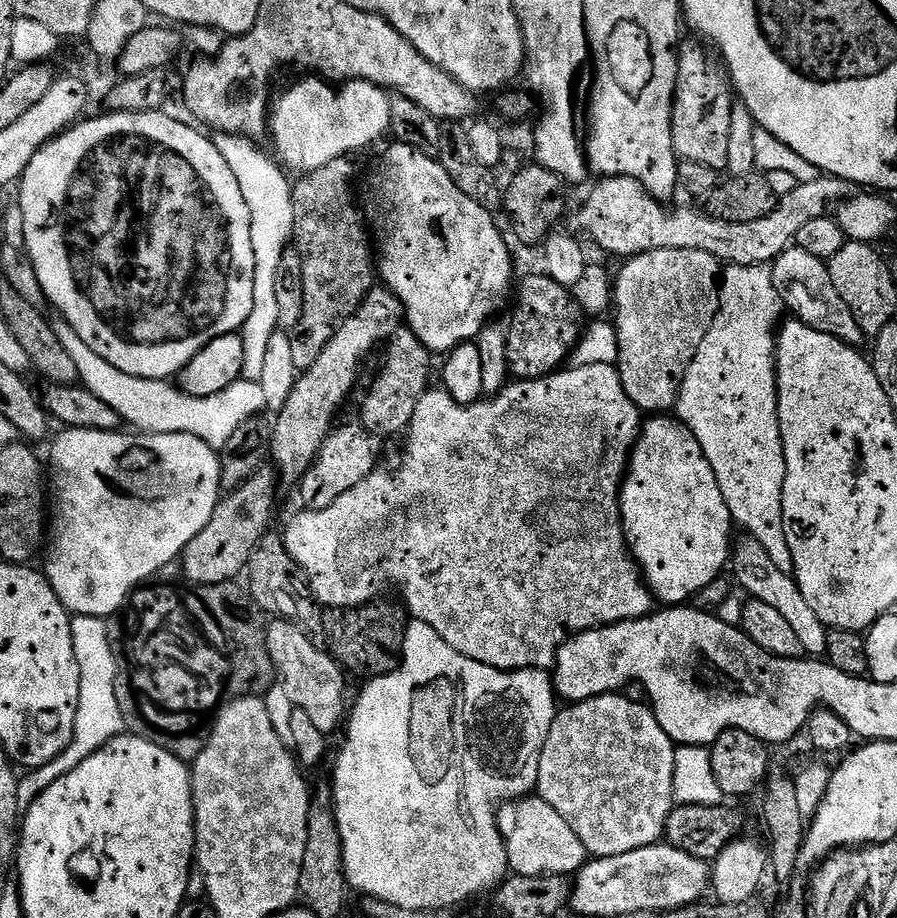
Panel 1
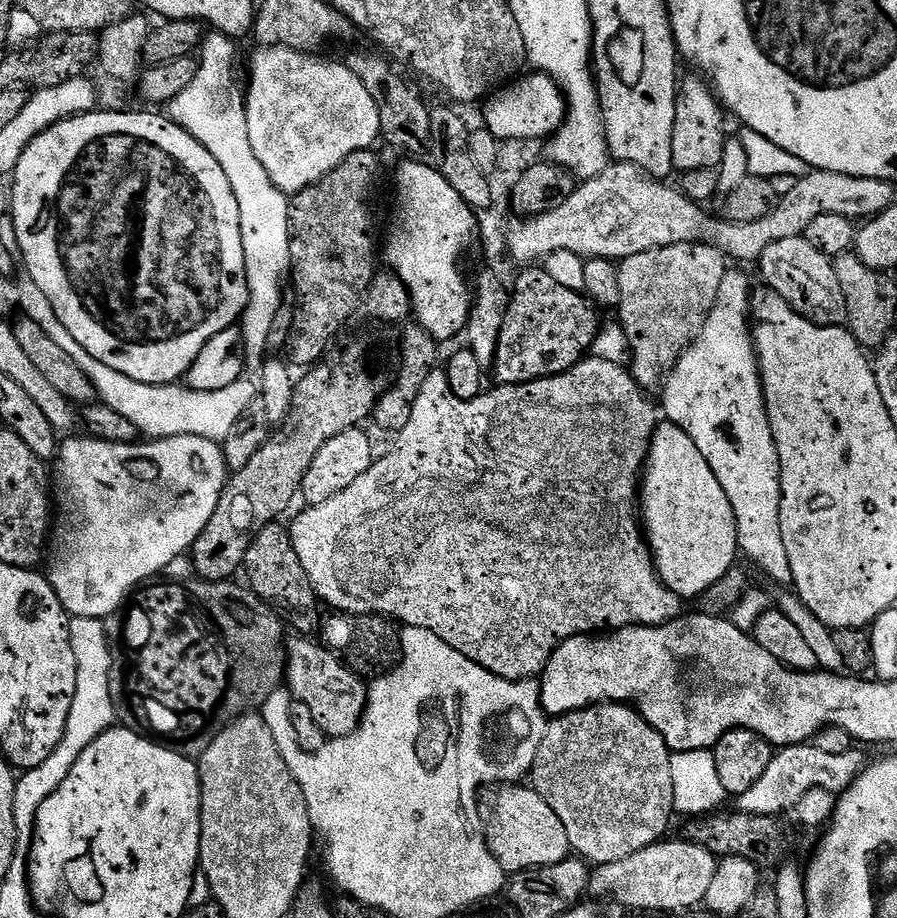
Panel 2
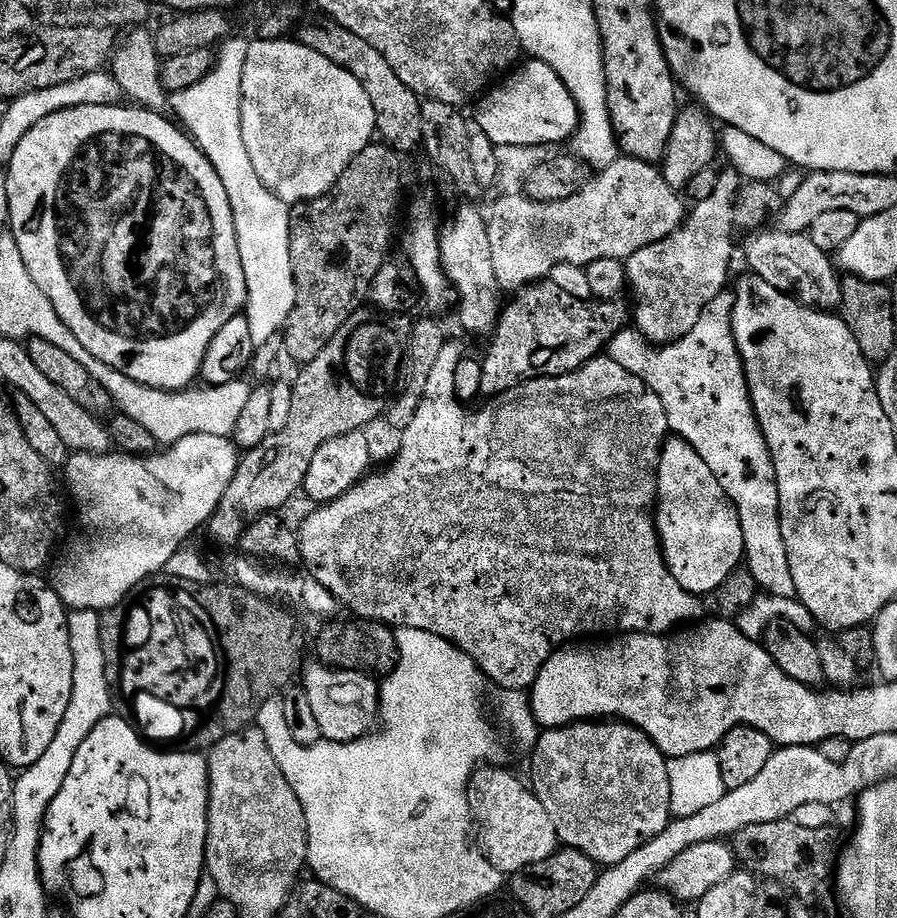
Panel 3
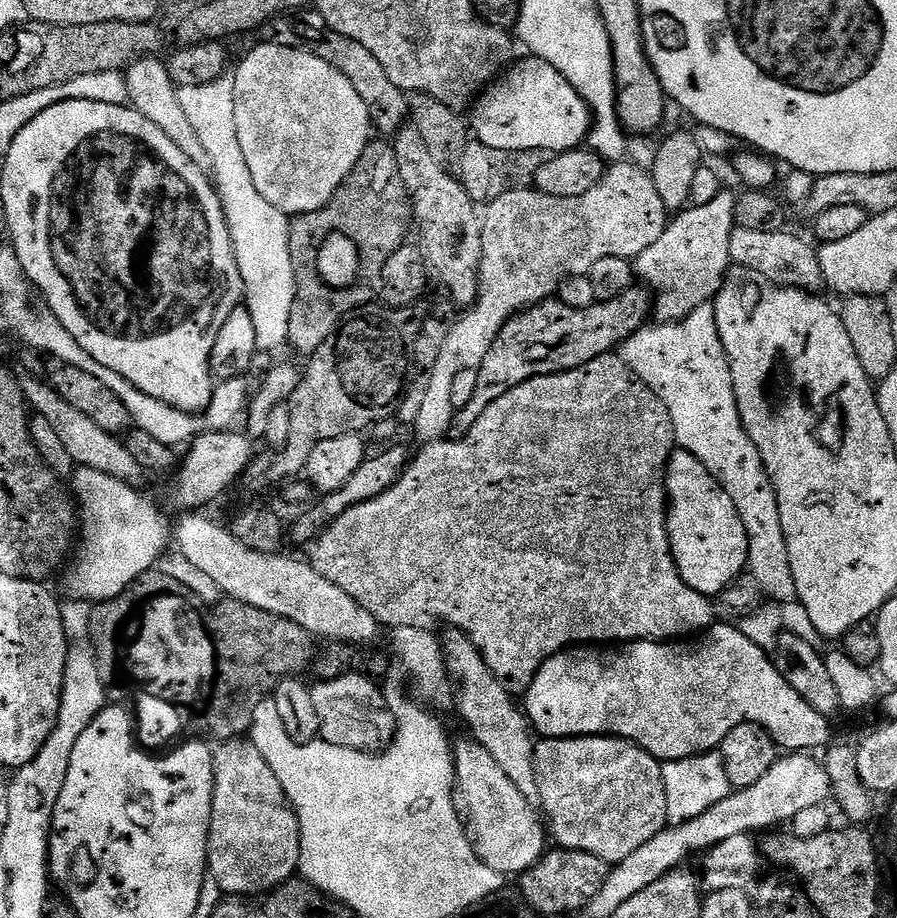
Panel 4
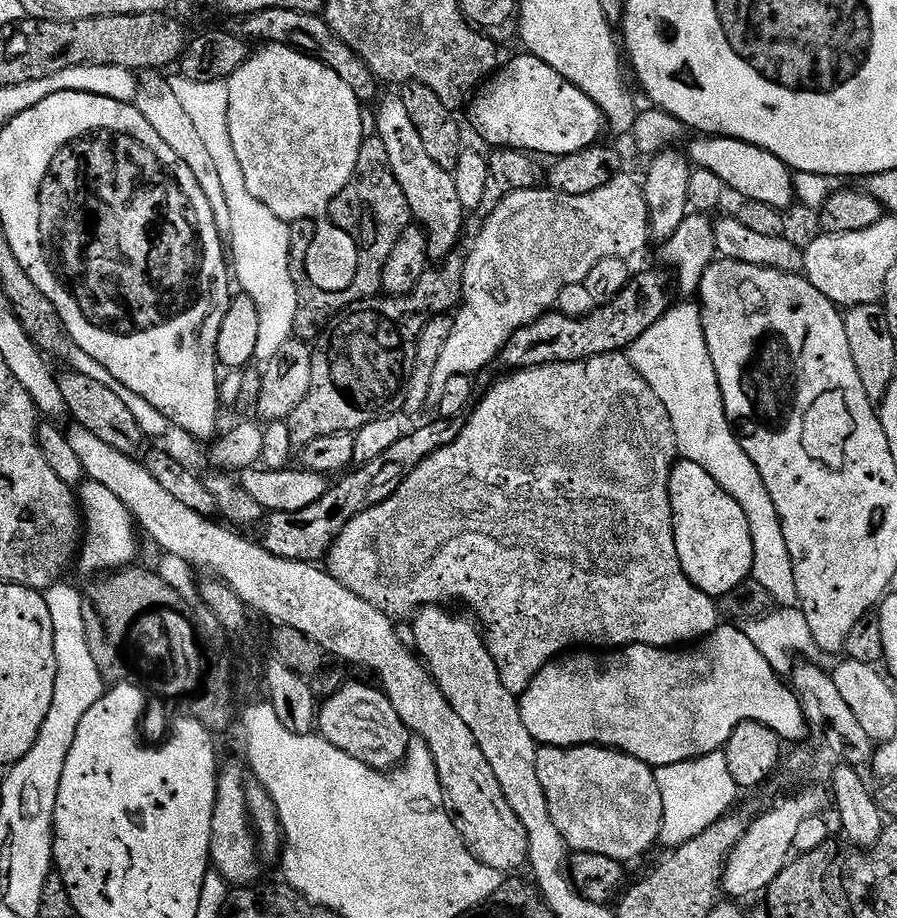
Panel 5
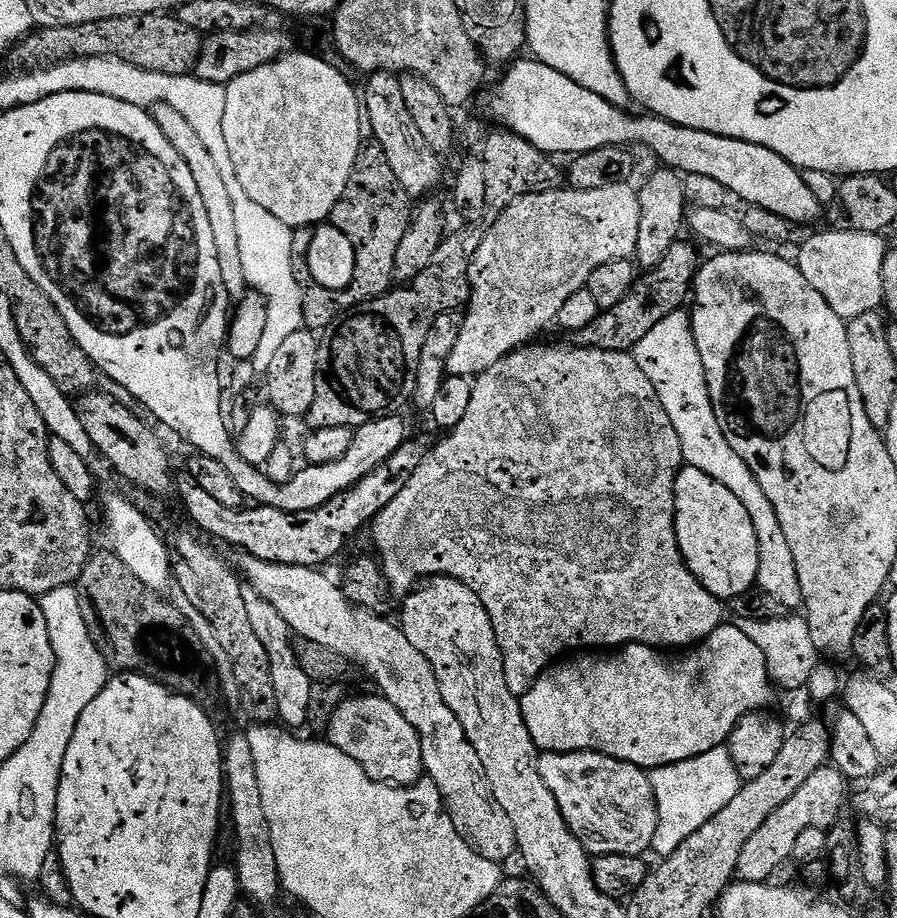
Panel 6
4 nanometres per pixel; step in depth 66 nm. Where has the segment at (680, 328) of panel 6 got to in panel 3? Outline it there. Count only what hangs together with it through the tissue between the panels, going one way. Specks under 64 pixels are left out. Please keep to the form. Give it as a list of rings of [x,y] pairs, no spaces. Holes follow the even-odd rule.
[[[725,290],[720,292],[718,298],[714,298],[714,302],[710,302],[710,306],[706,306],[706,310],[702,310],[702,318],[698,318],[698,322],[694,325],[694,330],[690,330],[690,334],[686,334],[681,340],[674,341],[673,344],[653,346],[648,343],[648,339],[646,339],[645,336],[640,335],[640,333],[636,331],[635,327],[626,326],[618,334],[614,334],[614,338],[608,343],[606,352],[607,355],[611,356],[614,362],[618,362],[618,366],[622,366],[622,370],[630,370],[630,374],[642,378],[646,382],[646,386],[650,386],[650,390],[654,390],[654,394],[658,394],[658,398],[662,398],[662,406],[666,406],[666,418],[668,419],[669,429],[671,429],[679,439],[690,442],[690,446],[694,446],[694,450],[698,450],[698,455],[702,458],[702,462],[706,462],[706,466],[710,466],[710,470],[714,470],[714,478],[718,478],[718,486],[722,486],[722,490],[726,490],[730,502],[734,502],[734,506],[738,510],[738,518],[742,522],[746,569],[753,576],[757,589],[759,589],[761,593],[777,595],[779,598],[796,599],[794,574],[790,574],[790,562],[786,558],[786,542],[782,542],[780,499],[778,498],[778,482],[774,474],[774,462],[770,458],[770,450],[766,446],[766,438],[762,434],[760,423],[754,414],[754,406],[750,402],[750,390],[746,382],[744,363],[738,354],[738,346],[736,345],[736,339],[732,333],[733,299],[734,296],[731,291]]]

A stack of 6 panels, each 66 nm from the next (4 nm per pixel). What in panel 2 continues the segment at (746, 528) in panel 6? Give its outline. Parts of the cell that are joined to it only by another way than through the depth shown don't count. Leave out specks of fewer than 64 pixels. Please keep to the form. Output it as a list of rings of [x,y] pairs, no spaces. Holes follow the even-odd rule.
[[[657,423],[642,469],[638,508],[656,572],[674,595],[699,597],[737,563],[736,519],[730,498],[686,430]]]

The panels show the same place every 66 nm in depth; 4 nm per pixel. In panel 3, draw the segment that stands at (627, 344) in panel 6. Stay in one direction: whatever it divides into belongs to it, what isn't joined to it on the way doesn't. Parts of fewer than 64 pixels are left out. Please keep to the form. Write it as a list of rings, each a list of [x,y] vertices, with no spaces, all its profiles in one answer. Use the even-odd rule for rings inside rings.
[[[551,278],[538,284],[525,284],[512,300],[503,305],[488,349],[480,360],[482,390],[480,396],[495,398],[531,380],[570,374],[586,362],[596,359],[608,343],[626,327],[630,312],[614,300],[579,300],[554,286]]]

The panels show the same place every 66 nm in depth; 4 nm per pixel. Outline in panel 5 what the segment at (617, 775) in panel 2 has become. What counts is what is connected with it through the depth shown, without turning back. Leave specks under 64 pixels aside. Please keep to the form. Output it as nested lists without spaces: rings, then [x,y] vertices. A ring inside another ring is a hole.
[[[580,744],[576,748],[540,746],[536,749],[536,769],[554,826],[558,826],[558,834],[562,834],[573,853],[603,854],[628,864],[657,845],[664,825],[662,790],[658,790],[658,778],[646,762],[616,748],[602,748],[598,744]]]

